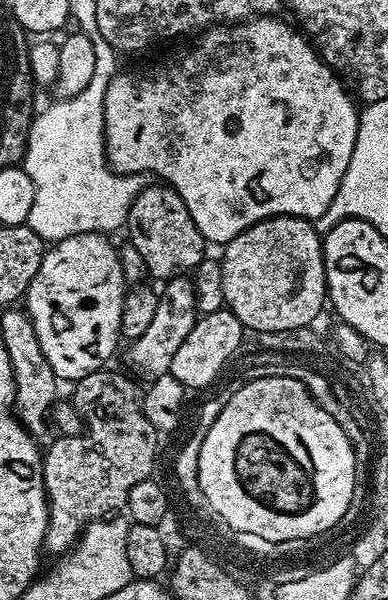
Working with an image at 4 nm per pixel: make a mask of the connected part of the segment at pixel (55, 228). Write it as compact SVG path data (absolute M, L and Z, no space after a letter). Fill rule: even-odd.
M108 51L107 65L100 59L94 63L94 73L87 87L79 95L58 99L54 105L34 117L28 136L28 148L21 166L34 182L34 204L27 218L27 225L37 233L46 244L67 240L76 234L105 234L117 230L129 221L129 209L135 196L143 185L142 175L118 174L105 161L105 125L103 124L103 100L107 86L118 73L116 51Z

